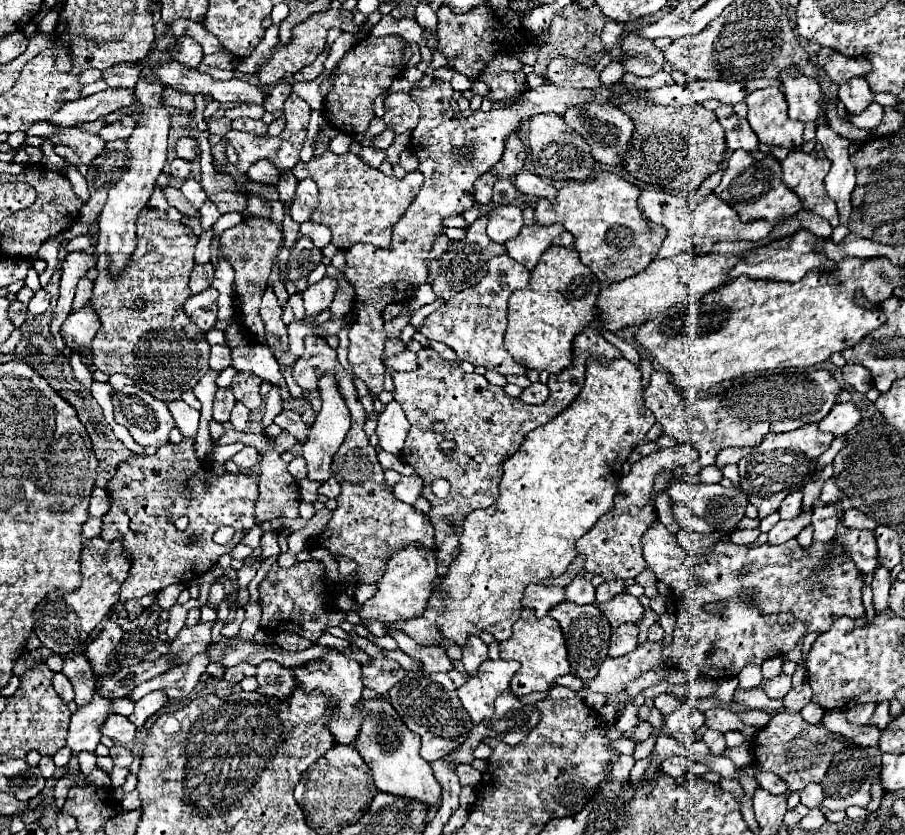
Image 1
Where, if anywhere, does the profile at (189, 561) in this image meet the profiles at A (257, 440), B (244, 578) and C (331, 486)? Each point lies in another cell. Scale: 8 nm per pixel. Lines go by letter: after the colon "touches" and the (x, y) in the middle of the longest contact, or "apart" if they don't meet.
A: touches (255, 501)
B: apart
C: apart

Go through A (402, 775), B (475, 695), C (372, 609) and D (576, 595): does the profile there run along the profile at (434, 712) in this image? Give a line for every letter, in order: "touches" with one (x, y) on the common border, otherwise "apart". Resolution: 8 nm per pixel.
A: touches (408, 729)
B: touches (463, 707)
C: apart
D: apart

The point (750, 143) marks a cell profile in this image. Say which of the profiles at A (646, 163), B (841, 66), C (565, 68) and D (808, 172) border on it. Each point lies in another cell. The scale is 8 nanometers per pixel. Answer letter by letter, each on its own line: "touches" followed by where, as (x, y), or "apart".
A: touches (723, 131)
B: apart
C: apart
D: apart

